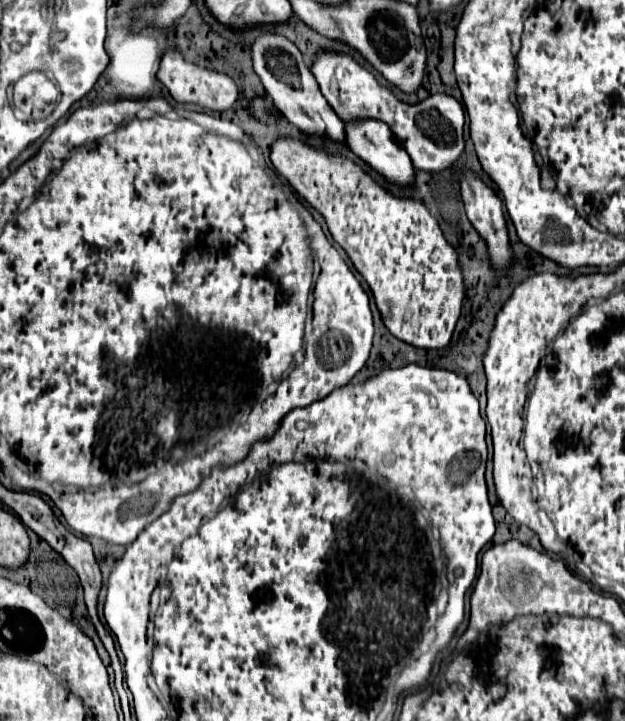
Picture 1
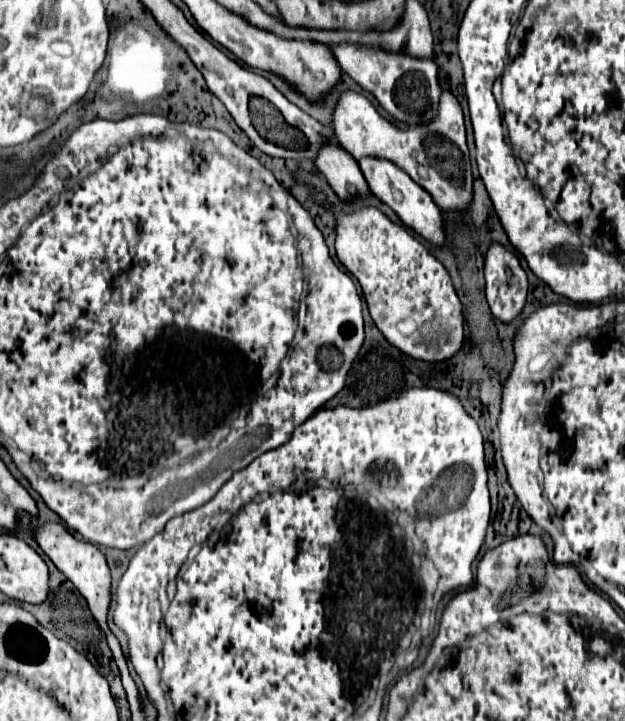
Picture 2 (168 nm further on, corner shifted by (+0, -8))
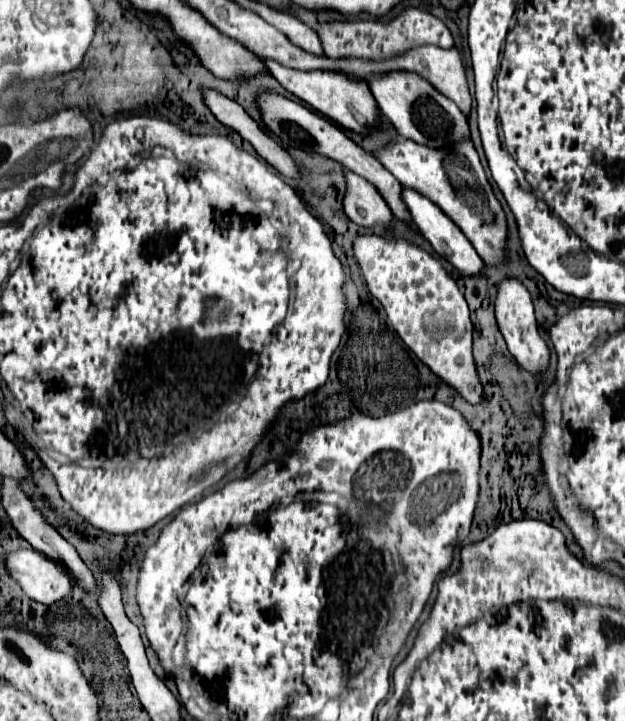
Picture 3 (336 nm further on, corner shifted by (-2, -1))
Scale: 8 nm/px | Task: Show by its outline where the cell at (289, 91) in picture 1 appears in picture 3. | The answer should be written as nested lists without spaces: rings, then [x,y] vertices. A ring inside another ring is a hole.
[[[345,172],[345,196],[343,196],[345,214],[359,226],[373,228],[375,224],[387,226],[393,218],[385,198],[379,190],[365,178]]]

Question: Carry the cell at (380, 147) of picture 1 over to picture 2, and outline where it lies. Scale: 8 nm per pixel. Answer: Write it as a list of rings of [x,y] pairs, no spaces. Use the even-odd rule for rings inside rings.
[[[363,157],[359,161],[359,165],[361,165],[361,171],[363,171],[371,191],[385,205],[389,205],[407,227],[411,227],[415,233],[419,233],[423,239],[427,239],[431,245],[437,245],[437,247],[445,245],[447,235],[445,235],[445,225],[443,225],[441,211],[439,211],[439,207],[433,203],[431,195],[423,187],[419,187],[415,181],[411,181],[411,177],[407,177],[397,165],[393,165],[389,161],[373,159],[373,157]]]

